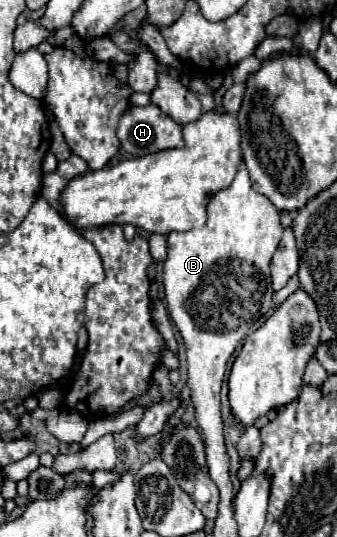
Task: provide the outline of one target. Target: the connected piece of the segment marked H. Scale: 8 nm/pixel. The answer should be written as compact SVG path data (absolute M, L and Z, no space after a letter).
M156 105L126 109L118 121L116 135L122 149L134 157L184 145L182 125L176 125Z

